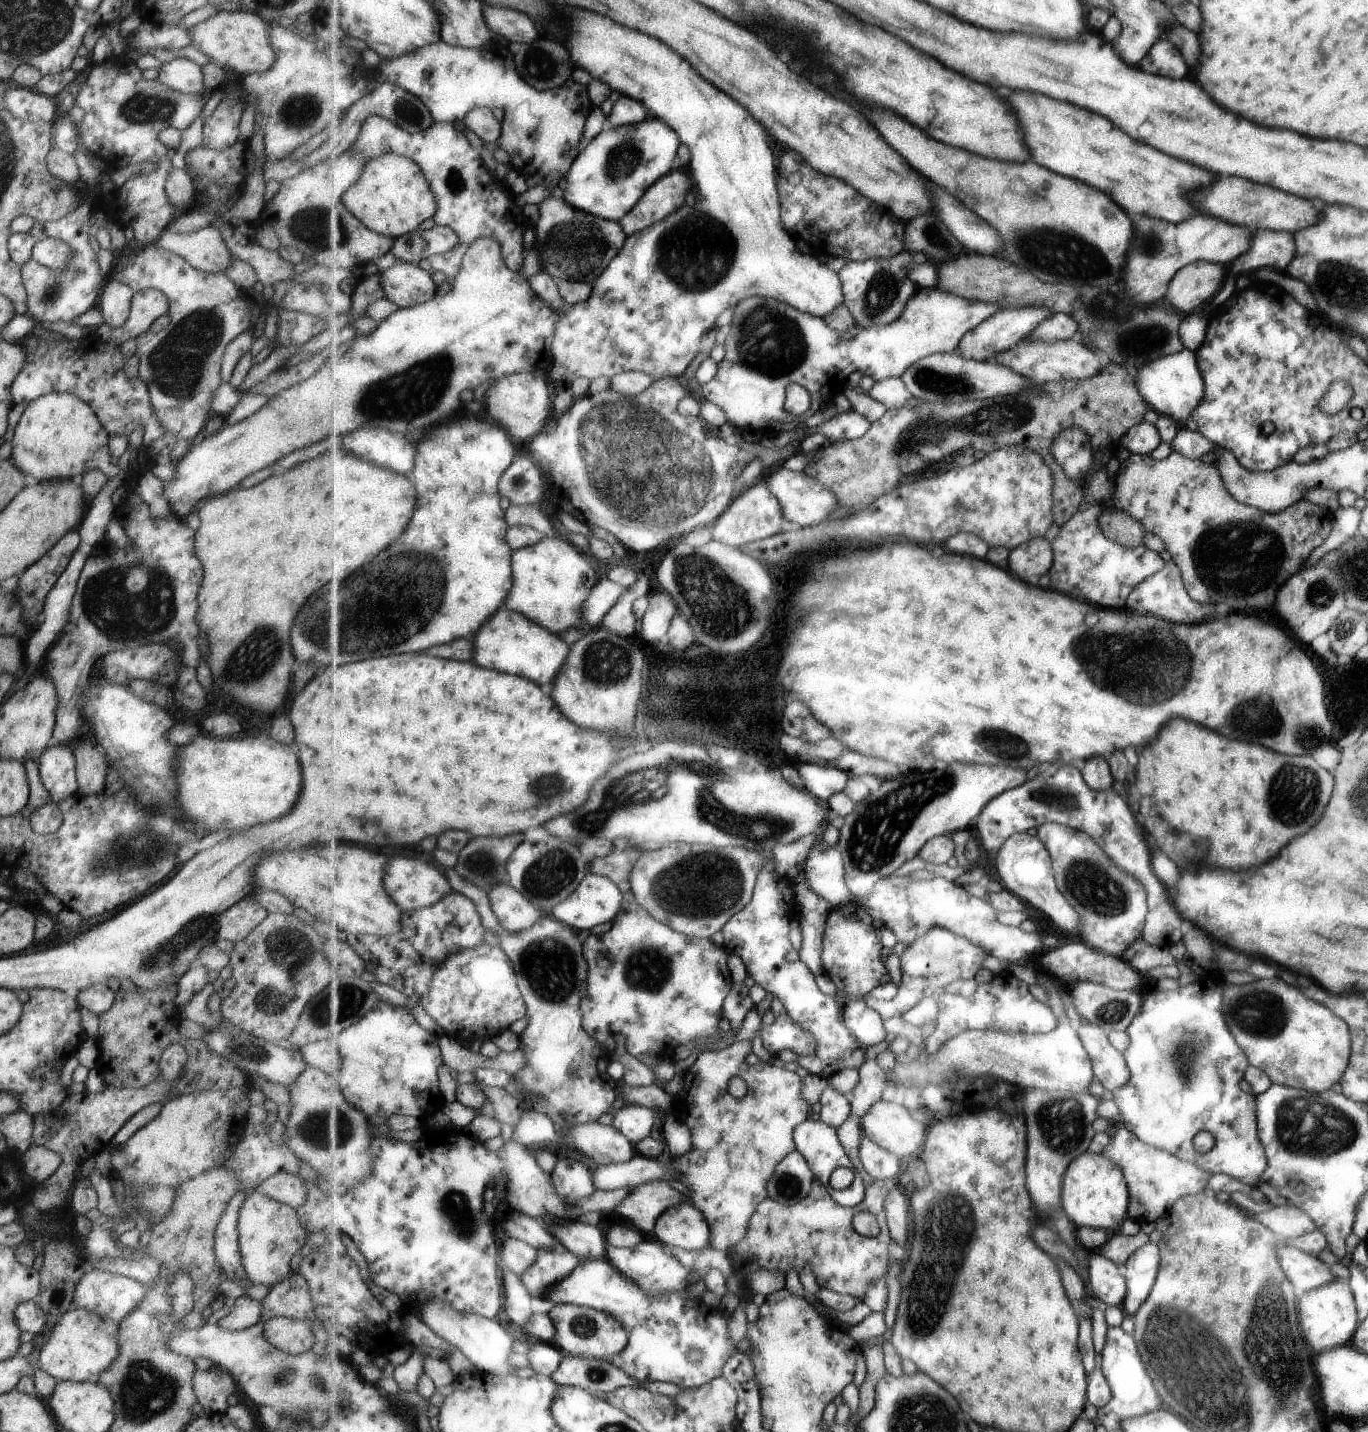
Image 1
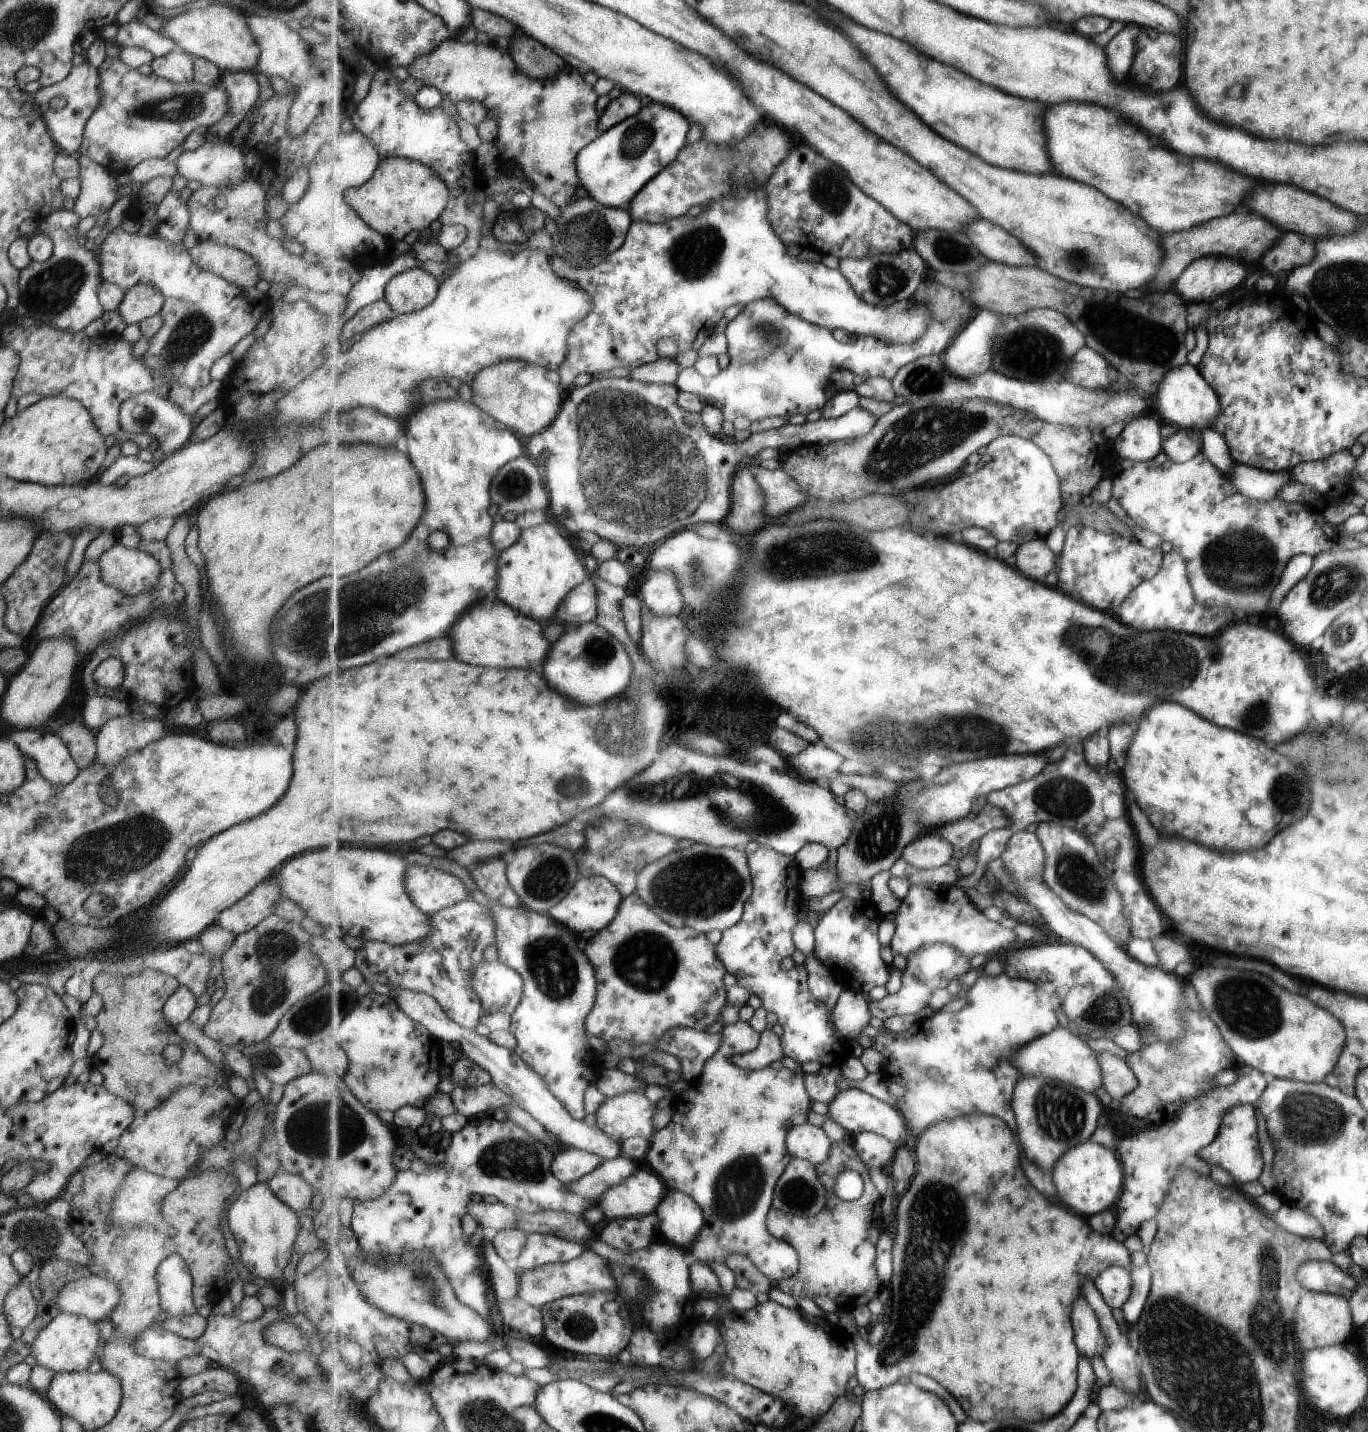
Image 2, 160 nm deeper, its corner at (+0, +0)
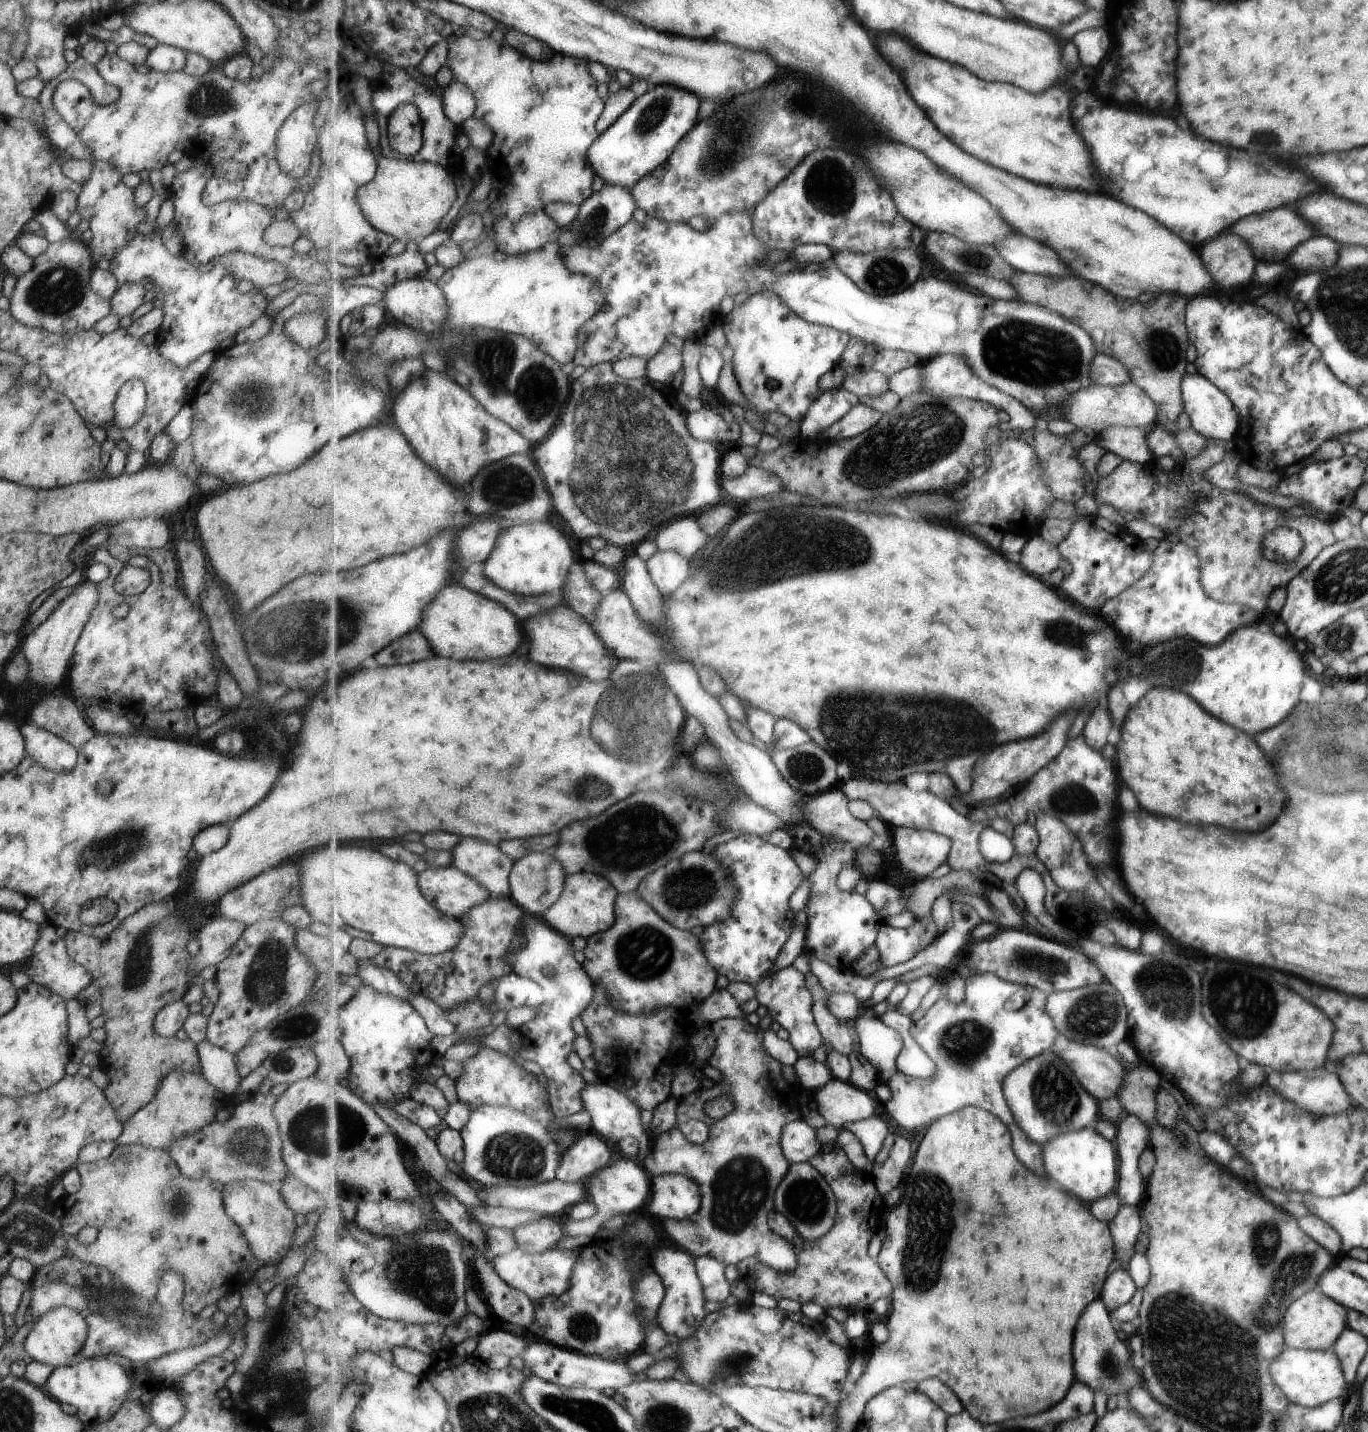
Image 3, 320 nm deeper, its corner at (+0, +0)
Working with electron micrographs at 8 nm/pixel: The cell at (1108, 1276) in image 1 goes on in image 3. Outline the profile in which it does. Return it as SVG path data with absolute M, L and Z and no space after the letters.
M1120 1267L1106 1279L1101 1299L1111 1312L1127 1304L1133 1298L1135 1289L1131 1273L1125 1267Z

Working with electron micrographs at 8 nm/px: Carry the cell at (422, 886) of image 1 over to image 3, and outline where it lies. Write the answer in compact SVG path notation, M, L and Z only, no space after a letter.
M453 865L429 866L419 872L419 880L424 895L439 910L458 919L478 904L494 898L474 876Z

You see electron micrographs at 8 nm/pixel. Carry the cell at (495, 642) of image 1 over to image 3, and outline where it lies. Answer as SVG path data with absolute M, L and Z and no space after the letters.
M453 582L443 591L436 594L432 603L428 604L424 612L424 622L419 629L431 642L433 650L441 656L455 658L455 660L491 660L493 656L509 656L517 650L523 640L523 624L501 601L490 599L481 593L473 592L463 585Z

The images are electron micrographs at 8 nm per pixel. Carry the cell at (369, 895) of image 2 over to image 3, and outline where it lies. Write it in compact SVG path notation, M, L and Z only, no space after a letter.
M359 846L323 848L293 859L300 868L300 899L313 921L340 926L351 936L407 949L421 955L453 950L464 935L464 924L441 912L420 887L419 873L403 861Z

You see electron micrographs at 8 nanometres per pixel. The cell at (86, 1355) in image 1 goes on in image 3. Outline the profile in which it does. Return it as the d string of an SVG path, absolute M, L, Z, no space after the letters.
M58 1306L44 1312L33 1321L31 1330L23 1341L24 1352L27 1352L33 1361L54 1367L69 1366L73 1356L81 1348L86 1332L87 1325L83 1313L69 1307Z

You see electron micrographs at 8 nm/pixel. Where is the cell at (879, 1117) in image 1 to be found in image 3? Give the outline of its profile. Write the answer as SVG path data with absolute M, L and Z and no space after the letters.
M837 1077L831 1079L829 1083L815 1092L815 1103L819 1112L830 1124L840 1129L850 1122L877 1115L877 1100L873 1095L871 1096L865 1089L859 1088L850 1081L845 1082Z

